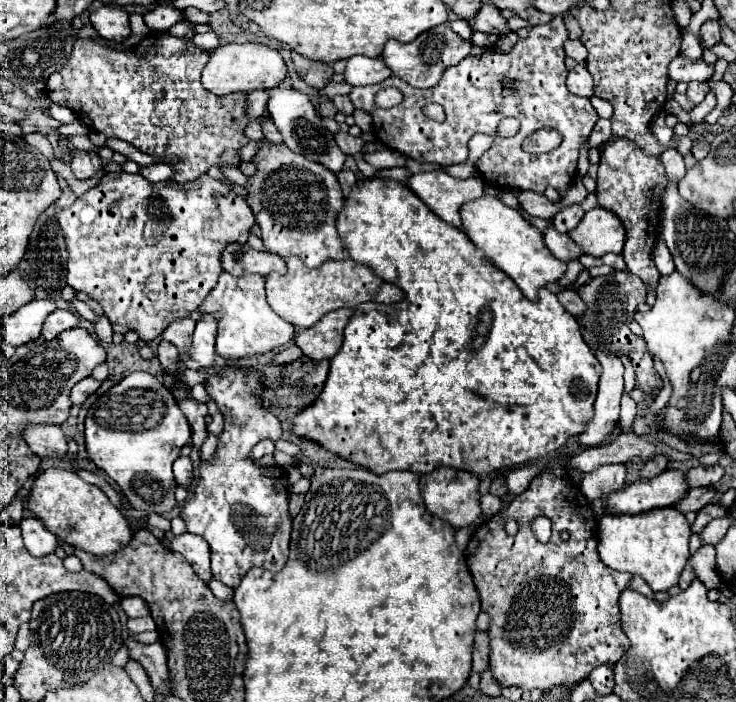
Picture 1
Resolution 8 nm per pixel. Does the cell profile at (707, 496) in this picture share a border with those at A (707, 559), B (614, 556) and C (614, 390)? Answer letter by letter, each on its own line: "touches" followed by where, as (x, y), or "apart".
A: apart
B: touches (679, 510)
C: apart

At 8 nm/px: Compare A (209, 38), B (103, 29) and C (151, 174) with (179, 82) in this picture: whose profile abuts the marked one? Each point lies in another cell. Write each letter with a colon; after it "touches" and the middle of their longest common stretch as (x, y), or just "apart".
A: touches (199, 47)
B: touches (102, 37)
C: touches (170, 168)

